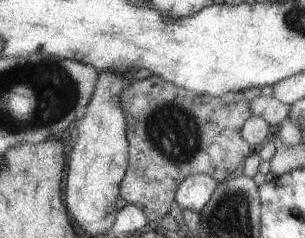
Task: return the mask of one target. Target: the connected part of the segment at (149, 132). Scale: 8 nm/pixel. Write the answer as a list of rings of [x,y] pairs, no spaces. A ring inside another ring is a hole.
[[[150,75],[144,80],[132,81],[131,87],[124,89],[121,101],[127,119],[130,163],[127,175],[123,177],[120,197],[142,209],[149,221],[158,222],[170,211],[174,193],[183,179],[192,174],[206,174],[222,182],[228,175],[234,175],[252,149],[249,143],[244,143],[242,136],[242,125],[251,117],[250,100],[243,92],[226,93],[224,97],[200,95],[164,81],[160,76]]]

